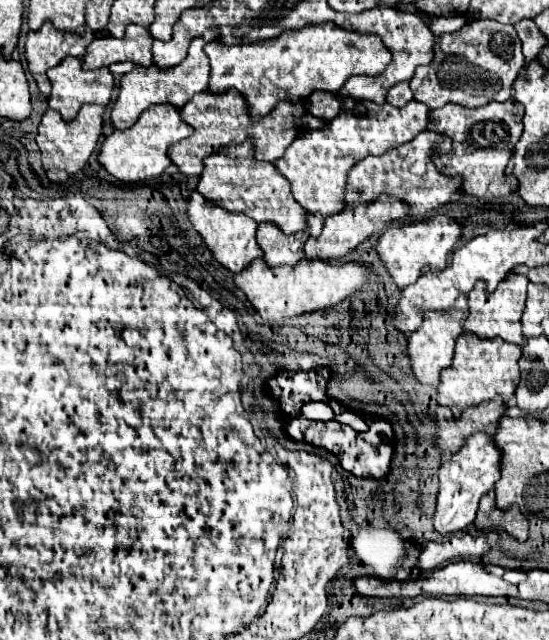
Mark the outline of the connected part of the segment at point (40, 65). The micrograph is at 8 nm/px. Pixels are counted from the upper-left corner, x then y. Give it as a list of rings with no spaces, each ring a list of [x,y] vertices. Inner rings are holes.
[[[47,21],[33,35],[27,34],[27,43],[25,43],[27,67],[33,75],[33,79],[37,81],[43,97],[49,97],[49,93],[51,93],[51,83],[47,79],[47,69],[59,65],[65,57],[83,57],[86,53],[86,47],[95,39],[94,32],[84,26],[79,32],[67,32],[74,35],[69,35],[69,33],[57,35],[53,25]],[[47,37],[49,37],[49,41],[45,43],[43,39]]]

